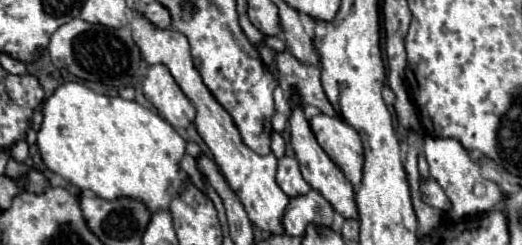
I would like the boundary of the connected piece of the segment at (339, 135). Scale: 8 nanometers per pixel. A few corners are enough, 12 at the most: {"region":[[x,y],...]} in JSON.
{"region":[[340,117],[310,119],[326,155],[358,187],[360,135]]}

